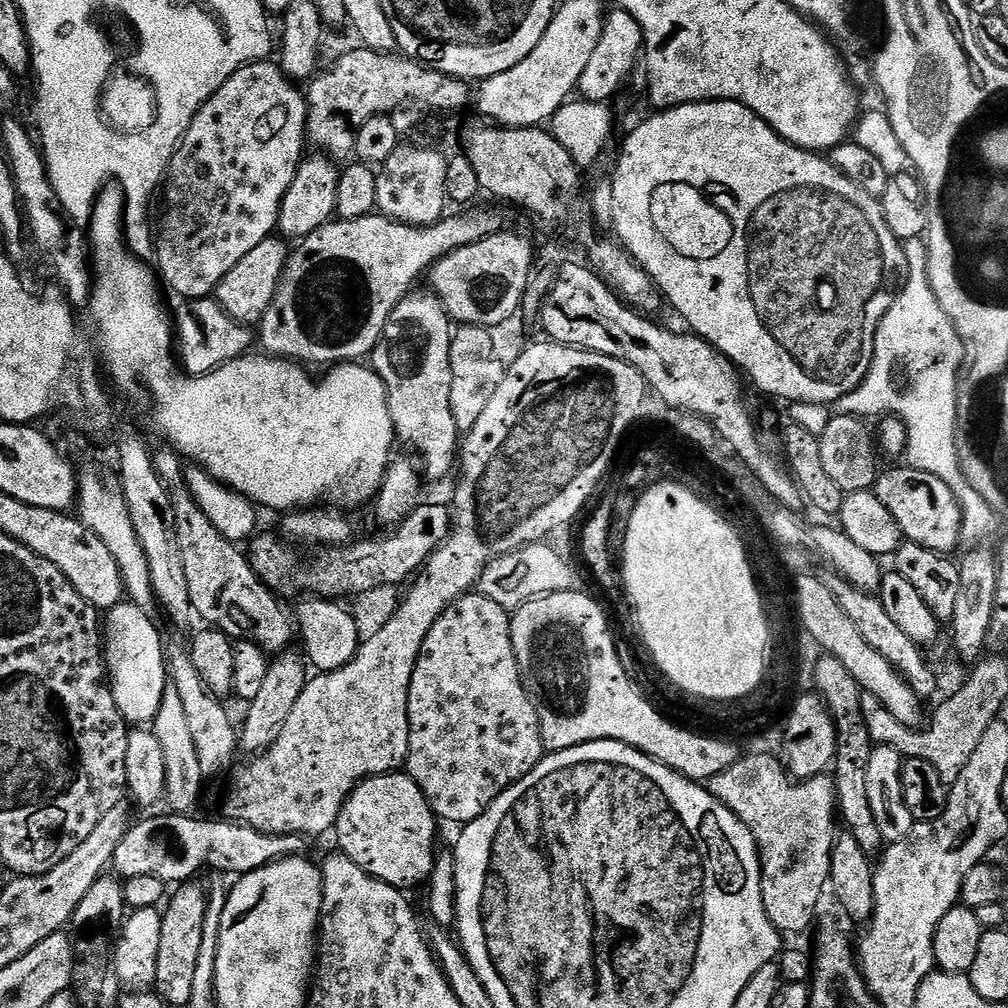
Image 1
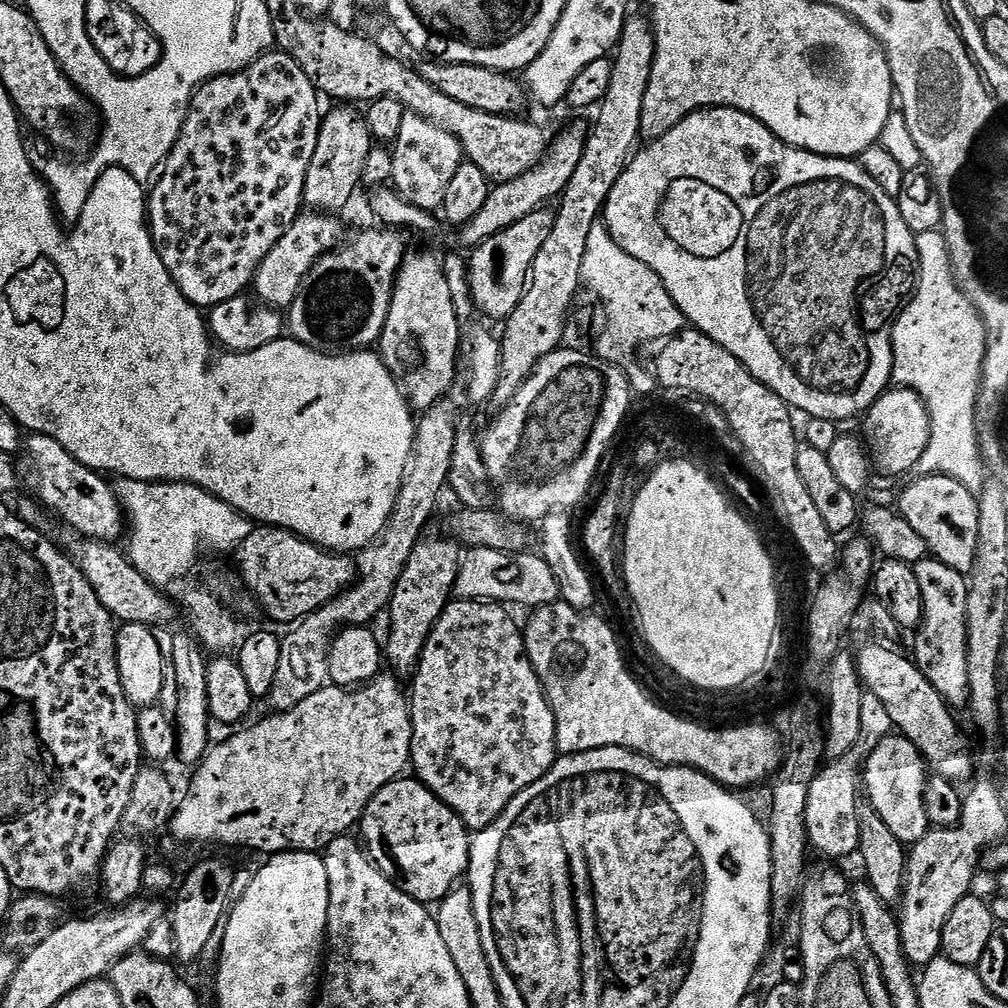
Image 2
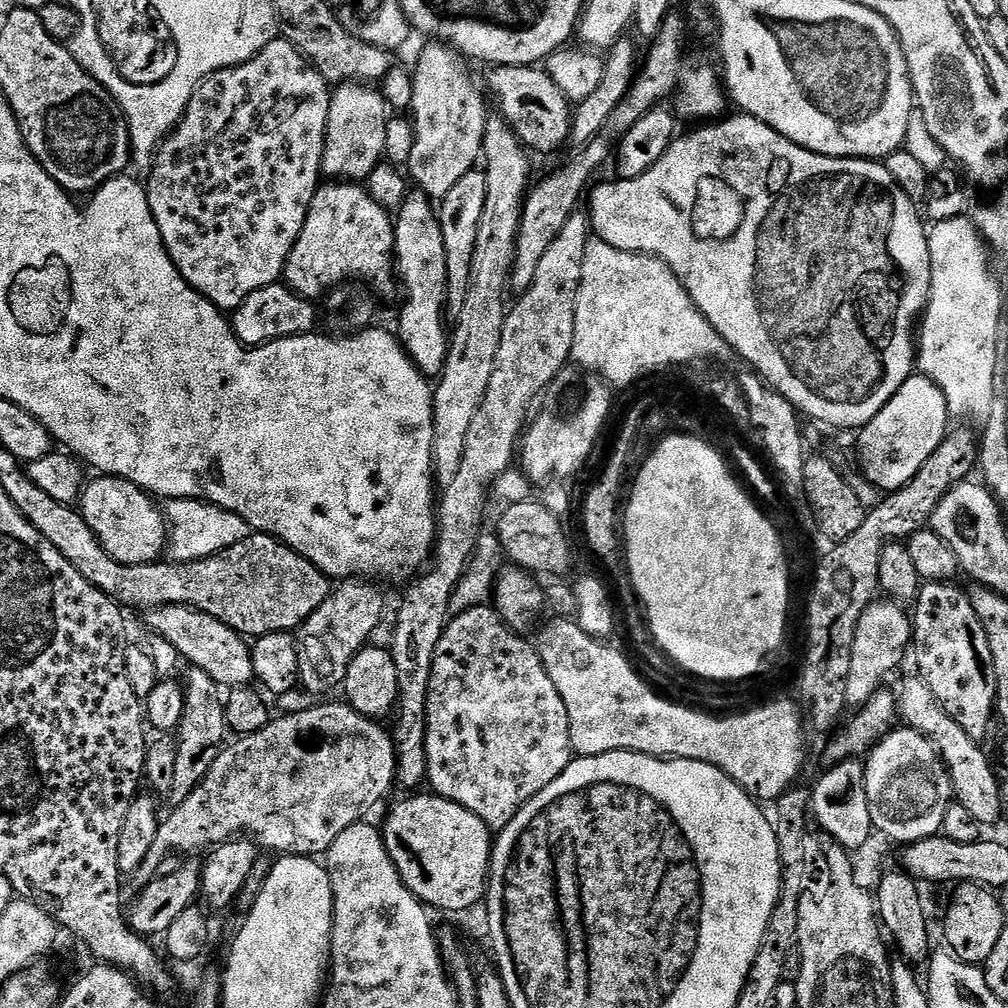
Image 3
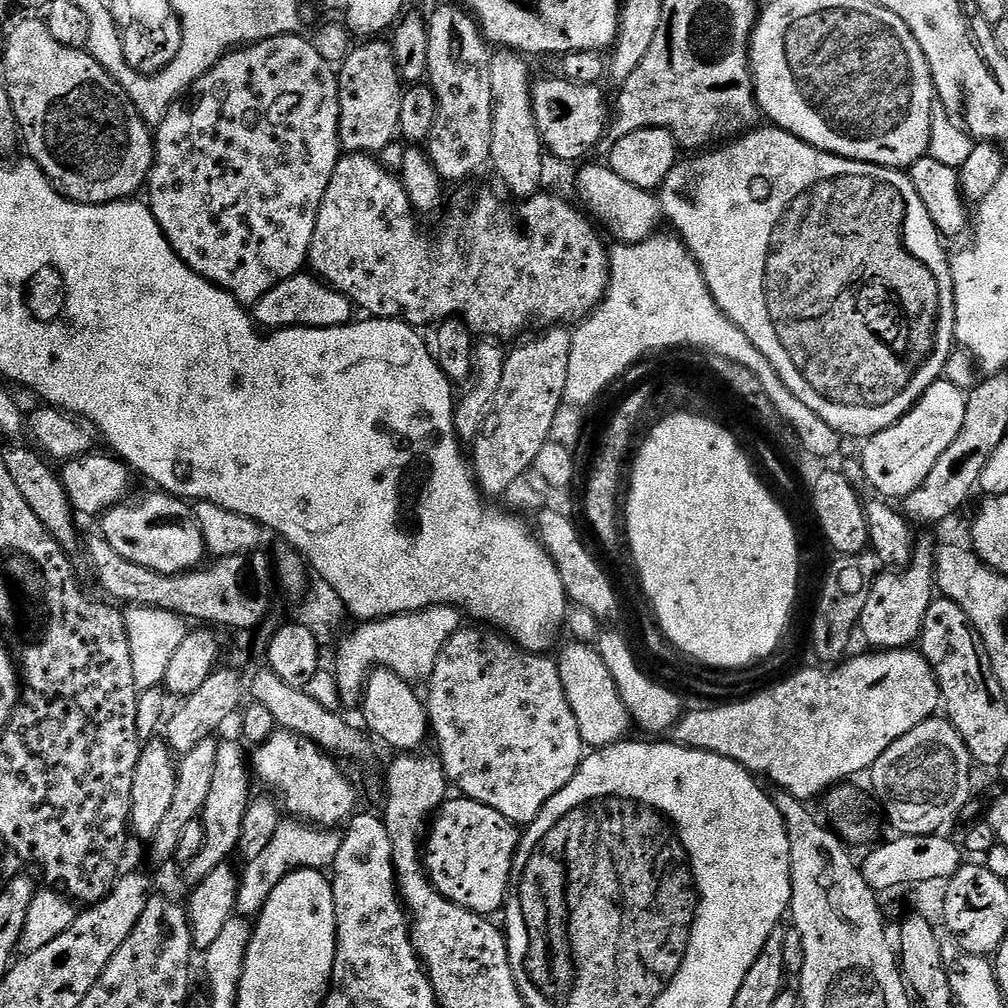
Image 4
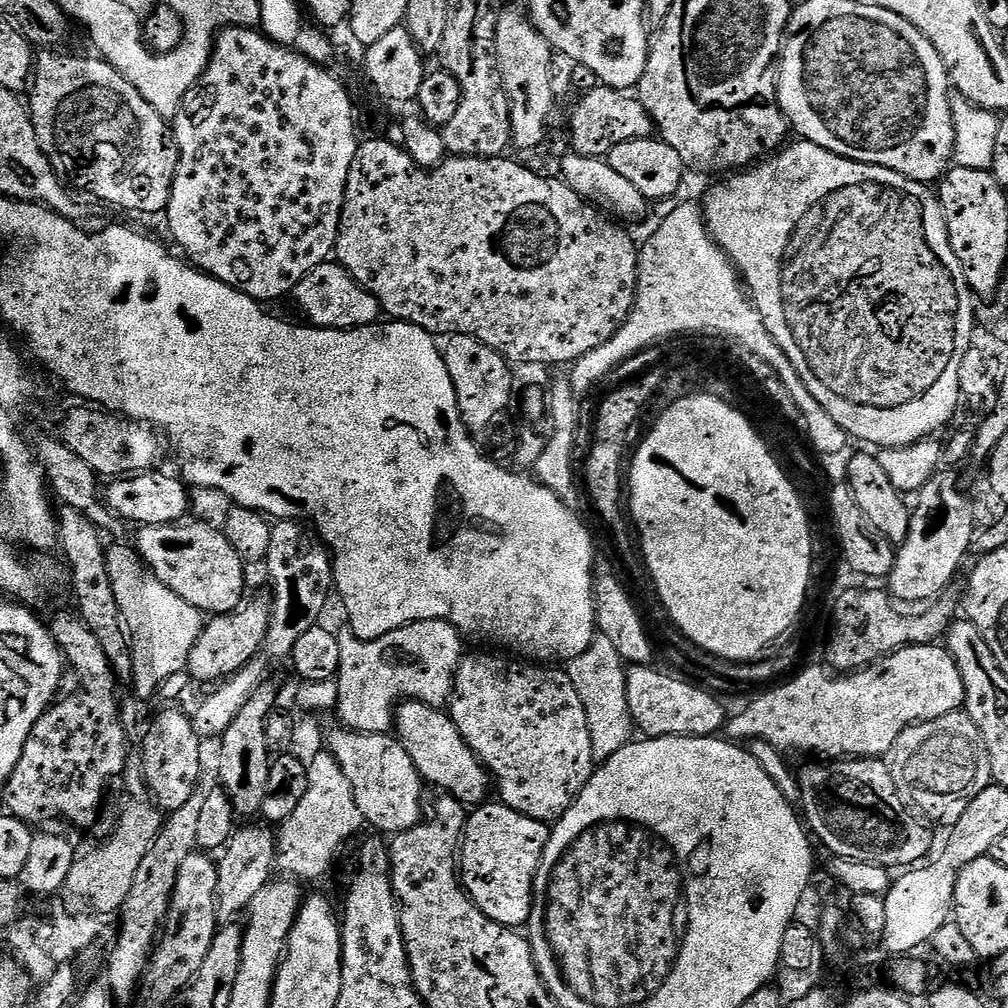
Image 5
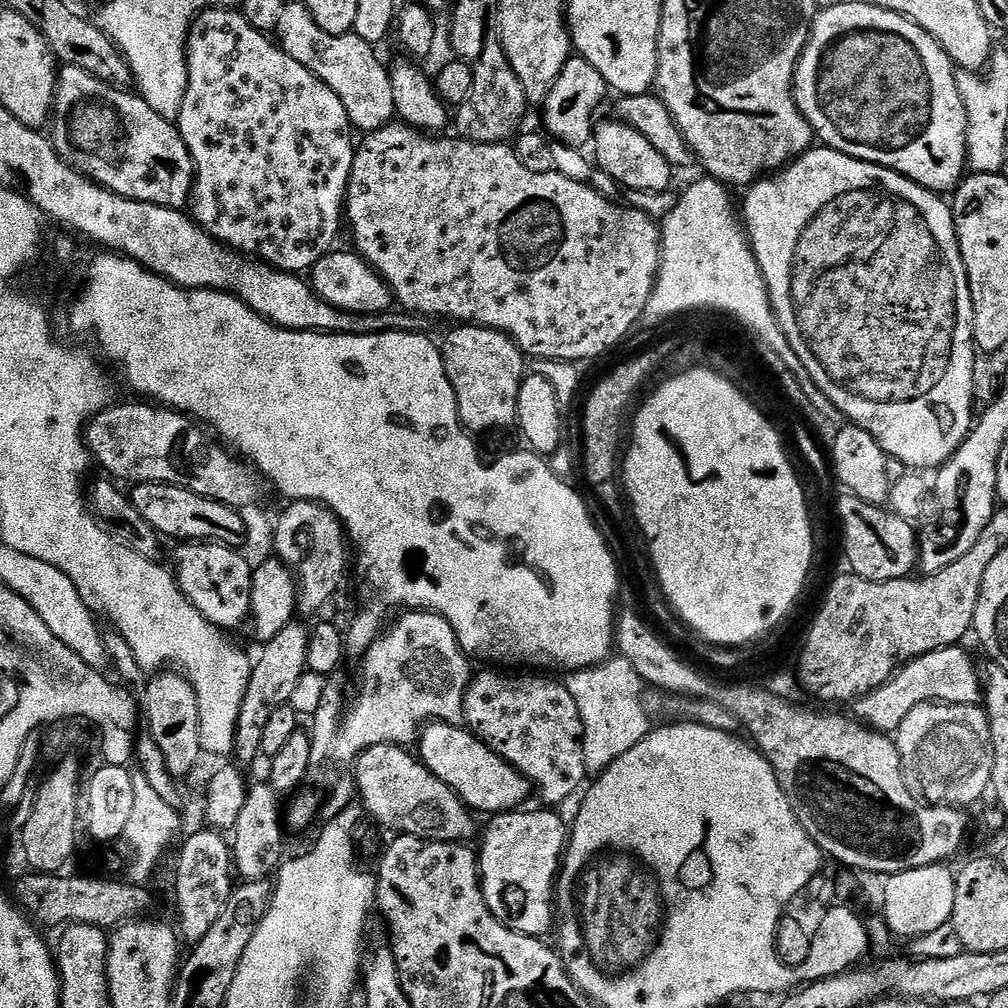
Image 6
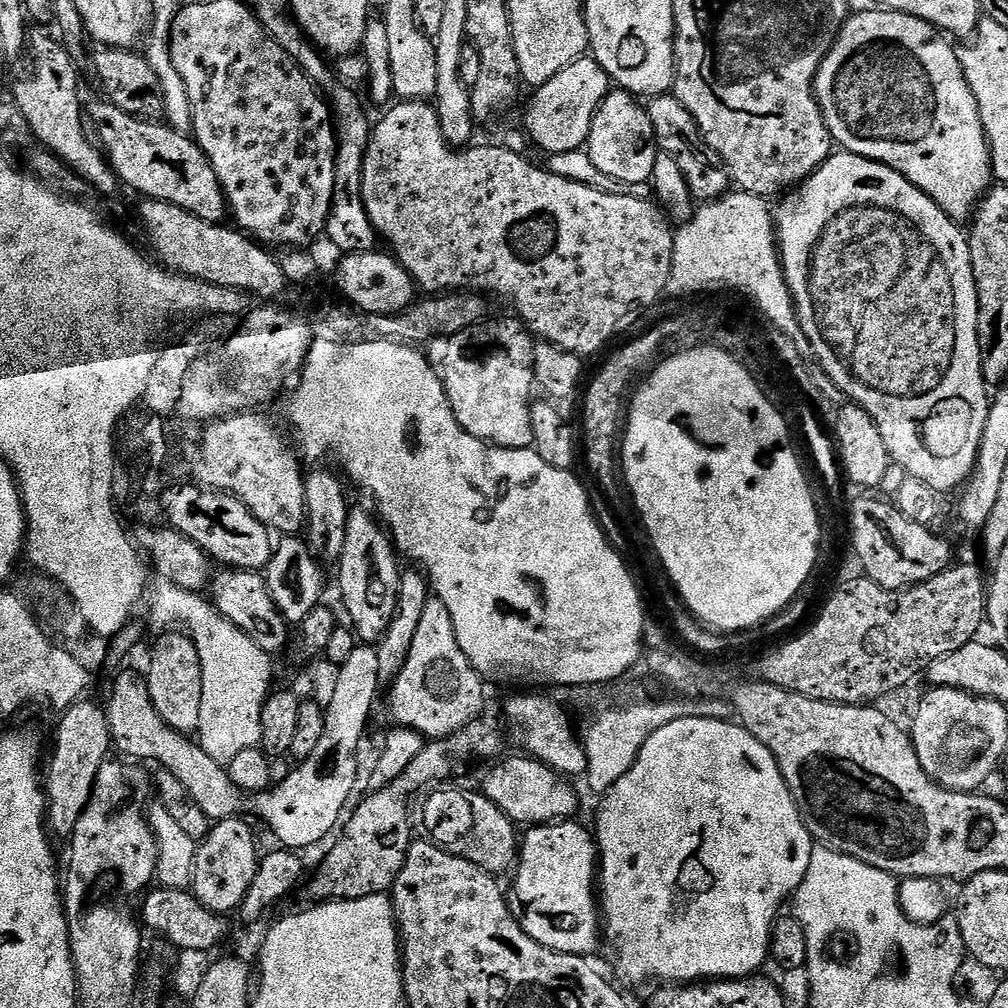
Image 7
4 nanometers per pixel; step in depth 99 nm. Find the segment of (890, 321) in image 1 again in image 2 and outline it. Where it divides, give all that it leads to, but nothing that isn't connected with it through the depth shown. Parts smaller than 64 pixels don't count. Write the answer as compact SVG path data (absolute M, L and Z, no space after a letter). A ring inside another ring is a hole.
M943 231L916 234L916 249L920 259L916 290L891 325L893 381L900 386L910 386L919 395L930 420L929 444L913 471L921 475L952 477L978 496L986 485L986 471L977 438L976 393L980 391L980 378L984 374L988 333L984 330L980 313L964 297L964 291L952 276L952 258L948 255Z

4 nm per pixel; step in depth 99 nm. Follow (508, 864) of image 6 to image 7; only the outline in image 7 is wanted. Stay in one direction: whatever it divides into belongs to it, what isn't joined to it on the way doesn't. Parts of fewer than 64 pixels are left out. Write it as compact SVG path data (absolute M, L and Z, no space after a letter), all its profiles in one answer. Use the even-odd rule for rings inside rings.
M575 819L563 822L549 822L529 827L523 833L518 848L519 863L515 865L516 881L510 892L512 915L520 921L522 930L534 942L546 946L555 952L565 952L571 956L591 957L591 952L600 944L602 934L602 912L598 907L598 844Z

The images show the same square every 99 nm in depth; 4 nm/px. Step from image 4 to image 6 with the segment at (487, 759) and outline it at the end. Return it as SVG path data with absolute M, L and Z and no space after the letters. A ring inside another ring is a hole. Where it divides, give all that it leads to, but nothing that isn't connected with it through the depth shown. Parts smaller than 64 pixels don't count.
M478 671L471 677L468 689L465 694L465 704L464 704L464 720L466 721L467 727L471 731L475 732L481 740L484 741L486 747L490 750L494 750L498 755L500 755L503 760L510 762L516 769L520 771L527 780L532 784L533 789L545 800L545 805L548 806L560 806L556 804L564 804L576 791L579 793L581 791L580 783L583 782L584 778L589 775L586 758L583 756L583 736L584 728L582 724L582 718L578 712L577 703L570 696L570 690L564 682L560 680L547 680L547 675L544 674L516 674L520 676L503 676L500 672L480 672Z

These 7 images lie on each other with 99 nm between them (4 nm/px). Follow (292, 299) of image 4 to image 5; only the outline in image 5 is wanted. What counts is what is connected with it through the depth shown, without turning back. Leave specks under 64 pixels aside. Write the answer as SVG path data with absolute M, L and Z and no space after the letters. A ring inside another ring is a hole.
M317 262L293 283L290 296L296 299L297 310L314 328L364 328L377 323L382 316L382 309L375 298L335 262Z

